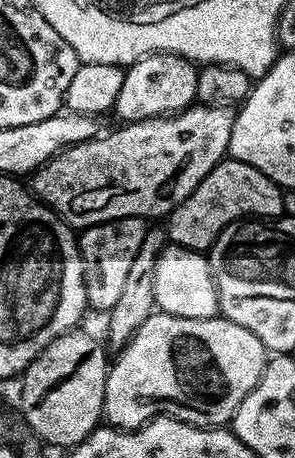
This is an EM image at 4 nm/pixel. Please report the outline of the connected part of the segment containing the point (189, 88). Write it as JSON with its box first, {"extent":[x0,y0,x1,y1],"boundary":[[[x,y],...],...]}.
{"extent":[115,53,198,122],"boundary":[[[148,53],[140,57],[133,65],[125,69],[123,87],[119,87],[119,99],[115,106],[115,113],[122,118],[122,122],[151,120],[153,117],[167,117],[170,114],[181,113],[197,101],[198,66],[185,57],[176,53]]]}

